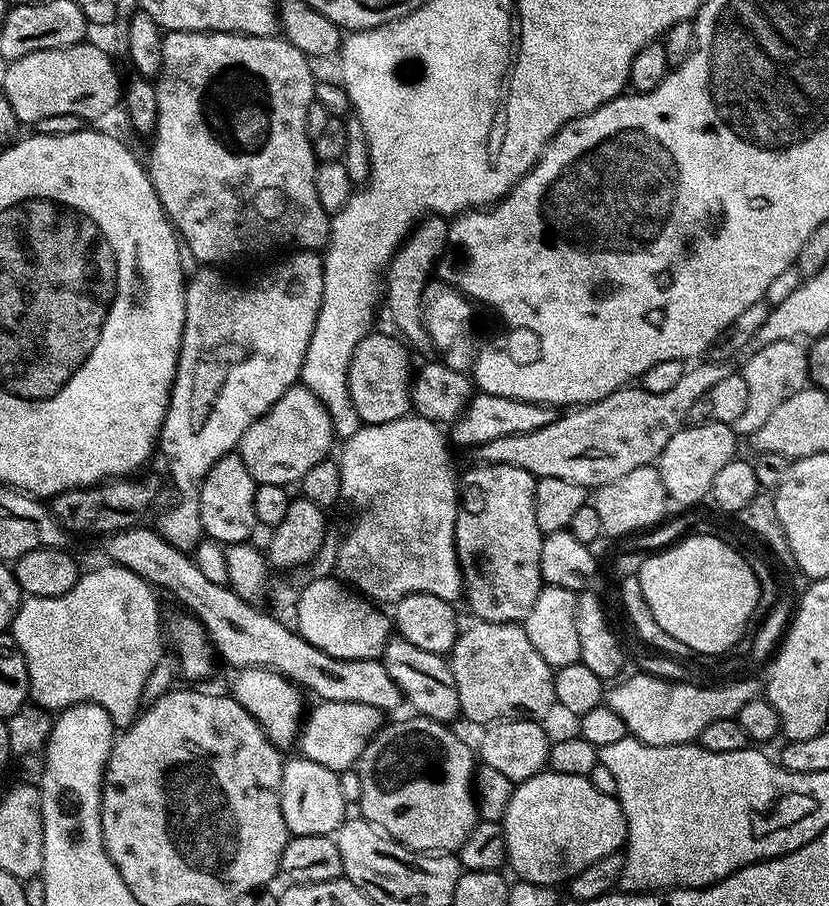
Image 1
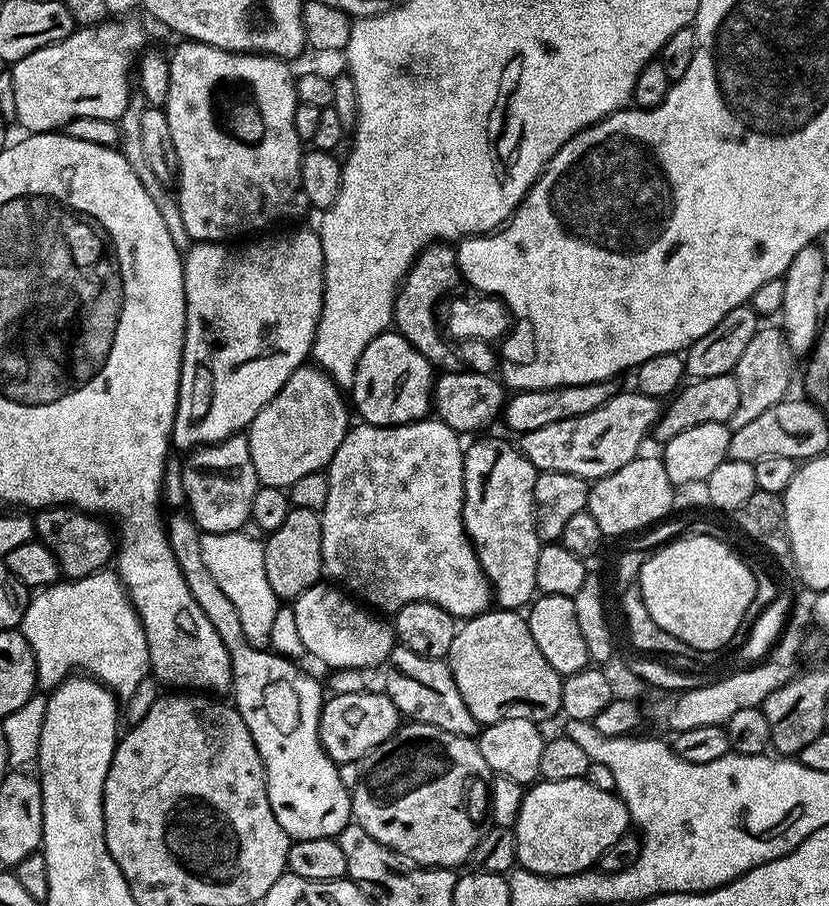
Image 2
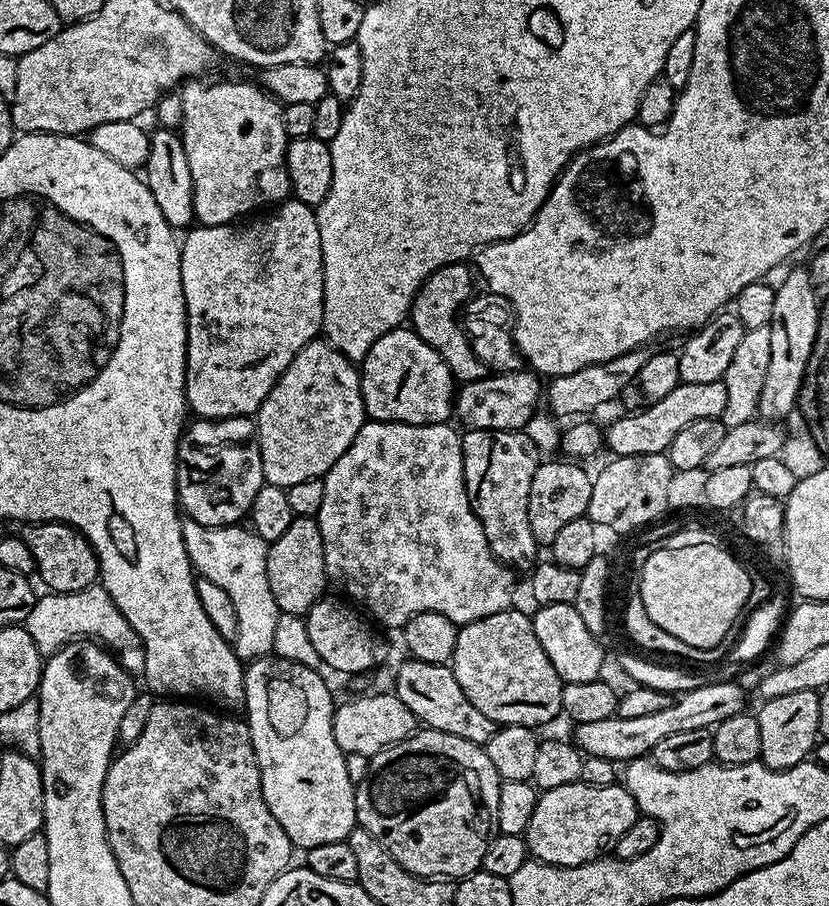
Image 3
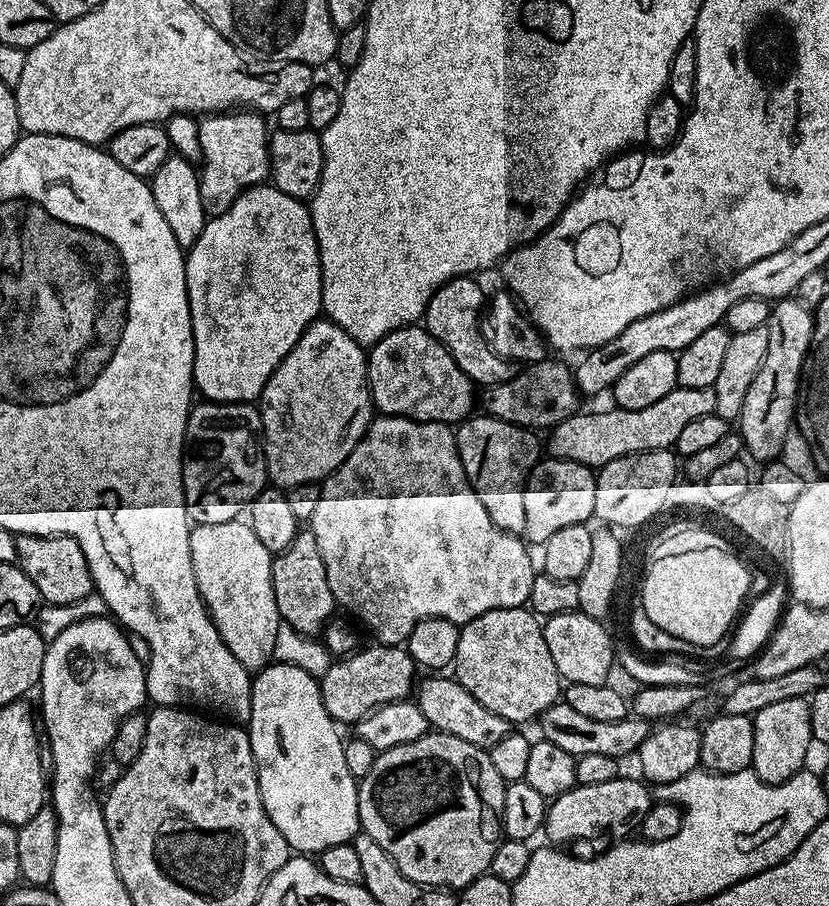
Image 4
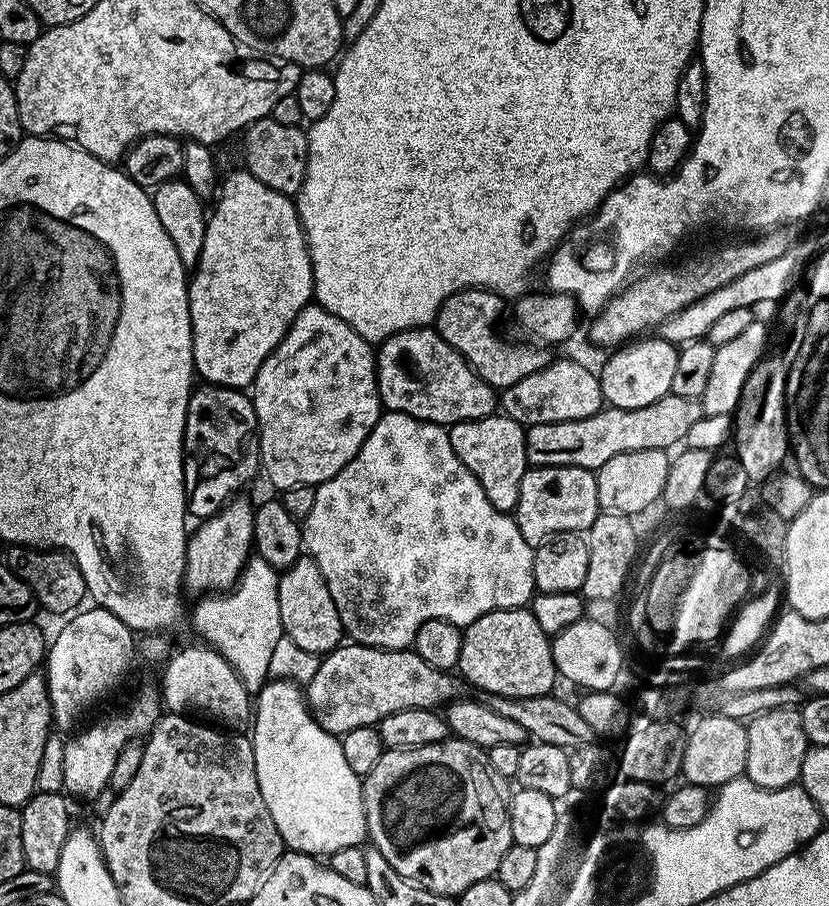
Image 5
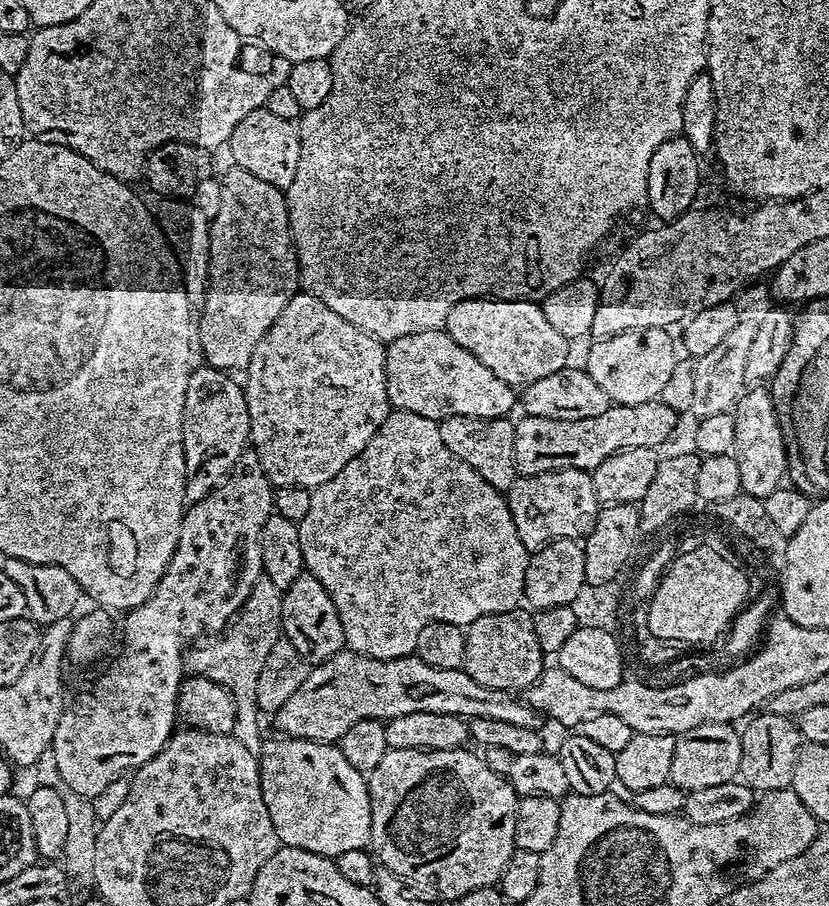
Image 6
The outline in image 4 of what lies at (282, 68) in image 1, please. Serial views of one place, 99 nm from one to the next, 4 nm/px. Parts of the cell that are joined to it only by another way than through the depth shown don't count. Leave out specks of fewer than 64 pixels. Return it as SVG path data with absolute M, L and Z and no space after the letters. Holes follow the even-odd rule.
M229 110L208 114L199 121L201 160L198 164L202 206L209 216L222 214L248 188L265 183L270 176L268 137L270 124L255 110Z

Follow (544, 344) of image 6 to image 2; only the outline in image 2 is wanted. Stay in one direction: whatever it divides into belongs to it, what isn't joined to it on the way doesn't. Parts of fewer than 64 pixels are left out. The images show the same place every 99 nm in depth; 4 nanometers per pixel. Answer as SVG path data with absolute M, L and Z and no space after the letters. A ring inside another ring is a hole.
M430 242L416 256L415 262L396 291L396 305L392 311L395 331L399 332L402 338L406 338L406 342L410 342L410 346L414 346L414 350L418 350L422 358L430 361L433 369L440 372L458 372L462 368L459 351L453 345L452 348L448 345L449 337L442 331L441 325L440 328L436 325L436 316L438 320L438 309L442 301L457 291L456 283L461 283L461 280L456 248L448 242Z

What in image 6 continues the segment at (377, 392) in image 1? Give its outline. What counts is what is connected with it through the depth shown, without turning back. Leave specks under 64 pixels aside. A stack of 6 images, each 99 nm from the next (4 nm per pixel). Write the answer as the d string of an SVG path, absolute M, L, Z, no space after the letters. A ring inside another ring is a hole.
M439 328L387 341L384 353L386 394L389 405L397 412L422 414L422 418L437 422L451 416L498 420L507 417L512 407L517 407L517 389L502 382L502 378L494 378L494 373L482 366L470 350L462 350L454 338Z

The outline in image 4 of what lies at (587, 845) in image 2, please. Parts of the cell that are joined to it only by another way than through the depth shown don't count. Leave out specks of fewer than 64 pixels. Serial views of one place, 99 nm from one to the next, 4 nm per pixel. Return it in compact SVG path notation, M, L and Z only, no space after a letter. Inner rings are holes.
M617 778L595 786L577 784L575 788L555 797L544 815L543 835L548 835L553 845L568 846L564 844L571 840L600 840L603 836L624 838L635 833L642 818L646 818L646 810L650 810L654 803L654 796L648 793L649 785L643 779L624 779Z

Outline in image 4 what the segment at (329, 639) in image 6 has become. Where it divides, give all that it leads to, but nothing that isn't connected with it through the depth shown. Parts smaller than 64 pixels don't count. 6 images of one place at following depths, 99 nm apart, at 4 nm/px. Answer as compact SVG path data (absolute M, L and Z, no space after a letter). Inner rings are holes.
M311 530L297 532L294 542L290 542L286 550L273 555L272 572L274 601L277 602L281 621L294 626L298 634L319 637L333 619L332 611L337 611L338 605L334 594L330 594L330 582L326 582L326 562L322 562L318 542Z

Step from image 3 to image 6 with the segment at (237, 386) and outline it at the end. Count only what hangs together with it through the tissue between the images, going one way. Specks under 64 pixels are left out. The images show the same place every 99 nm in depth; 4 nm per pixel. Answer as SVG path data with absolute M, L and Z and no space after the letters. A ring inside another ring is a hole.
M235 166L229 167L229 172L225 176L219 177L222 190L222 206L219 207L219 213L216 218L210 221L212 229L210 230L210 278L208 279L208 289L202 301L202 307L198 312L198 348L204 351L207 367L217 368L229 374L236 374L247 369L250 358L254 358L254 350L258 350L258 342L262 342L262 338L266 334L266 330L270 330L270 326L274 326L274 322L278 322L278 316L282 314L282 310L286 310L286 304L290 302L290 298L295 296L300 288L300 263L296 257L296 247L292 241L292 231L290 230L290 222L288 221L288 202L285 193L279 188L270 186L270 182L262 182L262 178L254 178L254 174L249 174L246 170Z

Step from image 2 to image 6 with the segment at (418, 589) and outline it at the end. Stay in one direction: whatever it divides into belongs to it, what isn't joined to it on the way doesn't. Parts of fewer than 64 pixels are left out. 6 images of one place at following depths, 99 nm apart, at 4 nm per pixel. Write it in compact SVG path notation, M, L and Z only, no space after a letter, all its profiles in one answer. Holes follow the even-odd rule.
M389 411L386 422L370 438L366 450L358 454L330 482L311 489L310 511L306 518L298 521L302 538L302 558L307 572L314 574L322 586L326 586L326 594L334 598L334 606L338 606L338 618L342 618L344 643L349 649L363 656L389 660L413 655L418 646L418 634L422 626L437 620L467 626L486 614L509 612L524 600L524 583L526 582L526 566L530 553L522 546L522 538L518 538L518 530L514 530L514 518L508 509L508 501L490 482L486 482L466 462L462 462L442 442L439 423L430 418L422 418L422 414Z

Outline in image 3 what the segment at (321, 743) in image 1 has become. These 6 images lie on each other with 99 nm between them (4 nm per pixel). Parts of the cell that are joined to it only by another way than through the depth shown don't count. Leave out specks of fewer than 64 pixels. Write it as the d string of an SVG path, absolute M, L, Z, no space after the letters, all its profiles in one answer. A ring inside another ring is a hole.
M391 691L376 692L373 696L360 696L357 700L337 703L332 713L334 742L345 754L362 754L369 758L377 756L382 750L410 738L417 731L418 721L410 714L406 702L402 702Z

